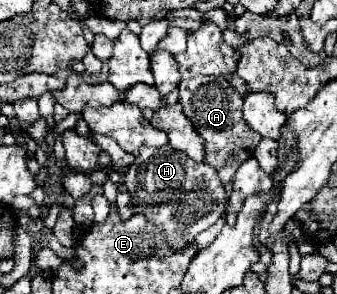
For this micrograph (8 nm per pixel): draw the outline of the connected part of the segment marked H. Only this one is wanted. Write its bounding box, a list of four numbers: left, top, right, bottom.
[124,145,226,249]

